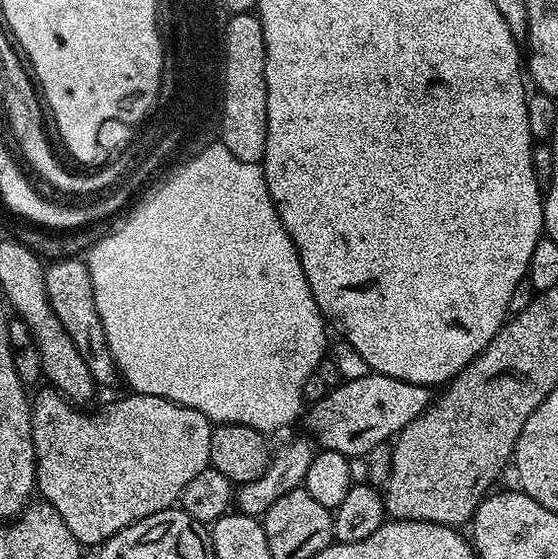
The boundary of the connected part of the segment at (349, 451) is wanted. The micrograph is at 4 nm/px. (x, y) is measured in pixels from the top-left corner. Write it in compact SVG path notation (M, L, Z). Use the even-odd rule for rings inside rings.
M371 371L366 377L354 378L352 380L352 400L338 400L338 406L334 406L334 412L332 412L332 436L328 436L326 442L318 442L319 447L321 449L330 448L349 458L365 457L378 443L391 441L406 425L414 422L414 418L421 416L433 399L434 392L431 387L390 378L380 372Z

